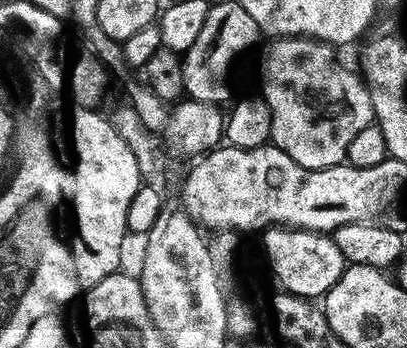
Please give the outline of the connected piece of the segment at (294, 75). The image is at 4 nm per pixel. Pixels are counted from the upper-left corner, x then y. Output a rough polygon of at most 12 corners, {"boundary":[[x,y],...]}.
{"boundary":[[307,36],[261,64],[272,143],[330,168],[374,123],[369,85]]}

